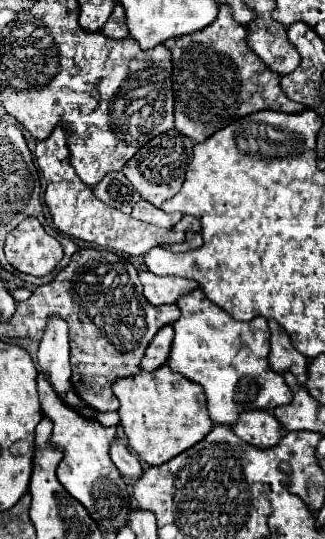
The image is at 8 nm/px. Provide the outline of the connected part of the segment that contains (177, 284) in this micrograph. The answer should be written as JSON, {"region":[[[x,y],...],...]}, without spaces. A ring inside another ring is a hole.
{"region":[[[148,270],[140,272],[140,282],[144,286],[144,296],[150,304],[160,306],[160,304],[174,304],[180,296],[192,292],[198,282],[192,282],[188,278],[178,278],[178,276],[156,276]]]}

